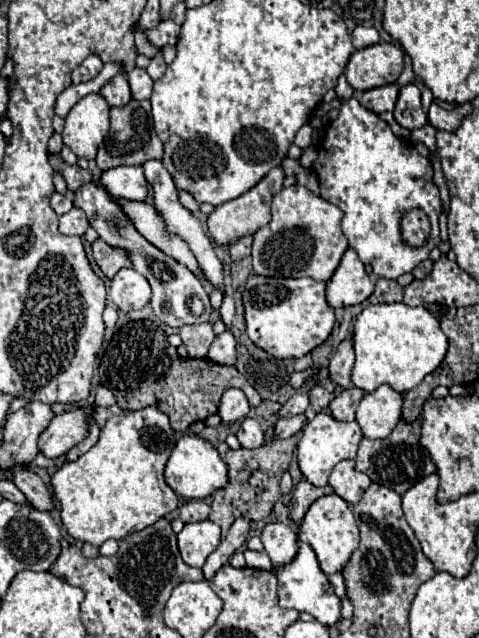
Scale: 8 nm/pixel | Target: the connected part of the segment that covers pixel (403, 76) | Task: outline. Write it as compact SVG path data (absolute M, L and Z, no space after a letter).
M406 55L406 57L404 57L404 71L400 73L400 77L398 77L398 81L396 81L396 83L398 83L400 87L404 87L404 85L408 85L408 83L412 81L412 79L414 79L414 71L412 71L412 61L410 61L410 57Z

